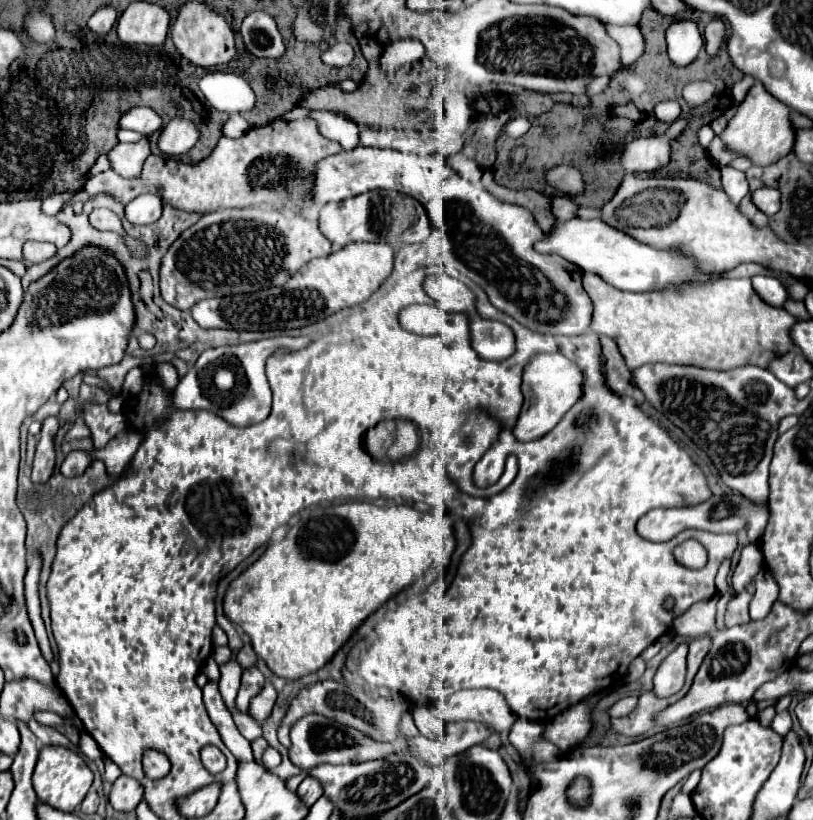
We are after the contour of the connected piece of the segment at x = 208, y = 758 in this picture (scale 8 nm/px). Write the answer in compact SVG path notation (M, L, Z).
M207 745L205 746L201 752L201 761L204 765L204 767L212 774L217 774L215 772L215 768L213 768L213 765L215 767L215 760L213 760L213 745Z

